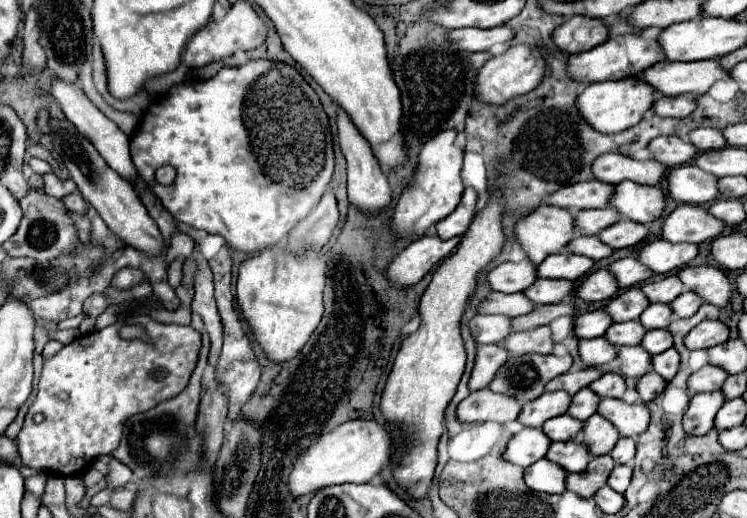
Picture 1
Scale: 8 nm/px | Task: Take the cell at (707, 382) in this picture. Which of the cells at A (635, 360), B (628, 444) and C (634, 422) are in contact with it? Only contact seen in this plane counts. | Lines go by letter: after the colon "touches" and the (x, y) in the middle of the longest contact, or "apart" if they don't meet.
A: apart
B: apart
C: apart

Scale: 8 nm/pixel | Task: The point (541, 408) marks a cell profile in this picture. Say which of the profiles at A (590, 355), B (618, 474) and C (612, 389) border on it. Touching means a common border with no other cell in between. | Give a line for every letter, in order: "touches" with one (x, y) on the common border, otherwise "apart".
A: apart
B: apart
C: apart

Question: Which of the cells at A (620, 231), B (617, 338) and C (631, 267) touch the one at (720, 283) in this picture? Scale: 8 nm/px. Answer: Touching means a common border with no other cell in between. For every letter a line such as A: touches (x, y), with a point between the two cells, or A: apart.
A: apart
B: apart
C: apart

